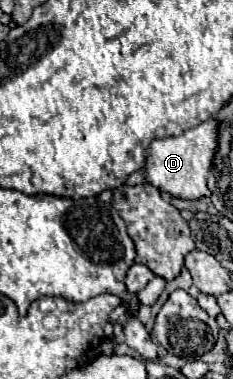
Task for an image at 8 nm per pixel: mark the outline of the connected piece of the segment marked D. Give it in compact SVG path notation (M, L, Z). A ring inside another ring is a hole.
M205 120L199 126L183 132L181 136L169 136L163 140L153 140L147 148L145 158L145 182L183 200L199 200L209 196L207 176L211 160L217 148L217 120Z

